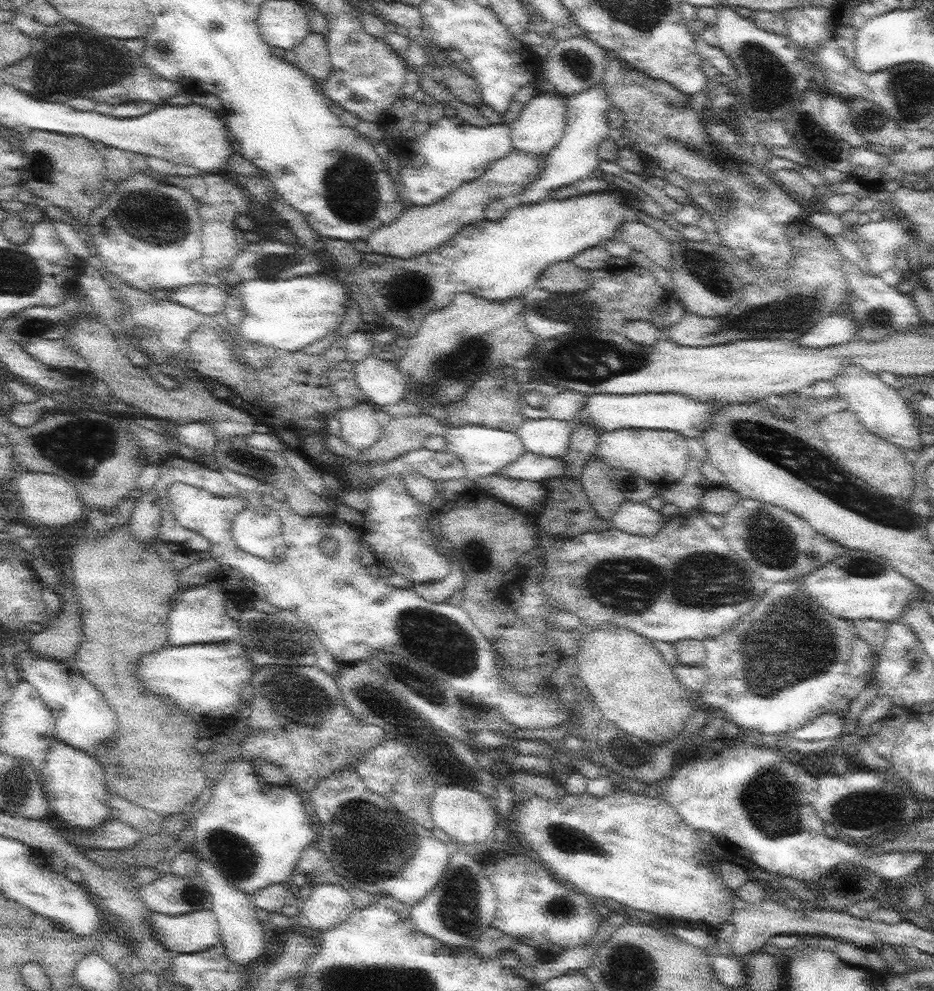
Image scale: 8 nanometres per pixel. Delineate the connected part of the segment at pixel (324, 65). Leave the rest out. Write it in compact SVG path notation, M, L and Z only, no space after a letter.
M311 32L309 36L305 36L305 40L301 40L301 44L293 48L293 52L295 52L293 64L301 68L307 76L313 76L323 86L333 66L325 36Z

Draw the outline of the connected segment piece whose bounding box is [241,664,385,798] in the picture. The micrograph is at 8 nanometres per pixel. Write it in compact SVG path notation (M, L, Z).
M265 666L259 668L251 676L251 712L249 716L249 728L245 742L241 746L241 760L245 762L271 762L281 768L281 772L287 776L287 784L299 792L299 796L307 796L317 788L317 784L331 776L339 774L345 766L355 766L363 754L367 754L371 748L375 748L381 740L385 740L385 730L369 726L359 722L349 708L345 706L341 698L341 688L337 686L335 676L315 666Z

